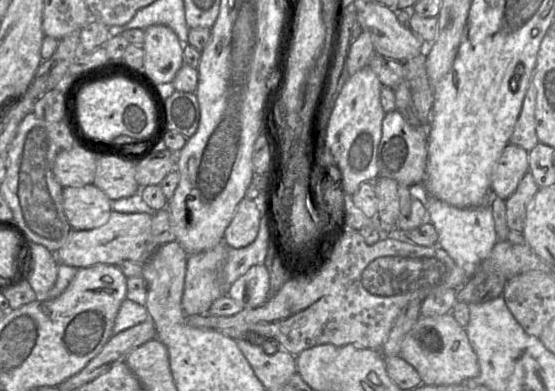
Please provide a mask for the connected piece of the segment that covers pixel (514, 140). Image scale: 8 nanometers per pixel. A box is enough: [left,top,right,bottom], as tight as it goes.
[510,82,539,152]

